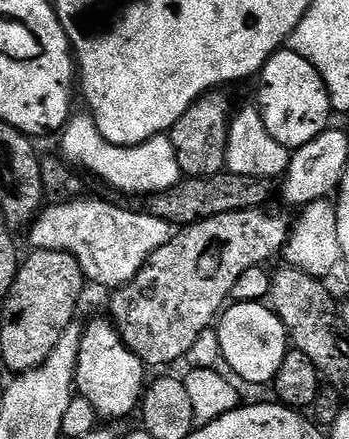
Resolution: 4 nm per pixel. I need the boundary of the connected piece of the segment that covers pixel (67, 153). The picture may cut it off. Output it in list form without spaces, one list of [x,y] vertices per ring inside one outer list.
[[[82,113],[82,115],[74,114],[70,118],[60,132],[59,138],[61,138],[60,158],[70,167],[80,169],[82,172],[90,171],[91,174],[98,175],[107,186],[114,187],[117,191],[126,191],[129,195],[148,197],[163,189],[171,189],[183,178],[177,154],[168,134],[156,135],[134,147],[111,145],[111,141],[107,141],[99,133],[92,118]]]

